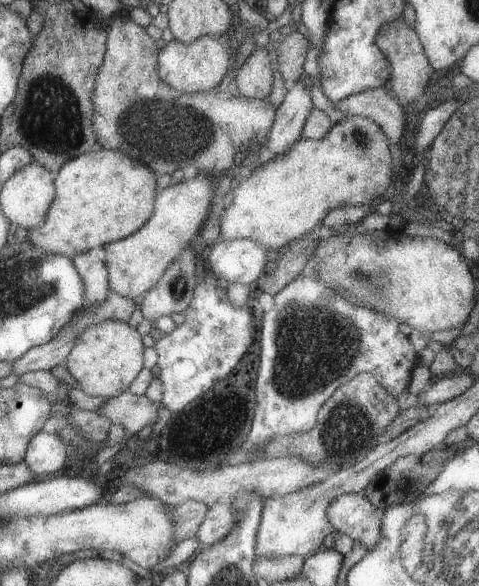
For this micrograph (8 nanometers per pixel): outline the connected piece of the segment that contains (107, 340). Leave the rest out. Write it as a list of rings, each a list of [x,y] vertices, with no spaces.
[[[103,320],[79,334],[63,364],[79,390],[92,397],[109,399],[127,391],[143,368],[143,349],[135,328],[117,320]]]

